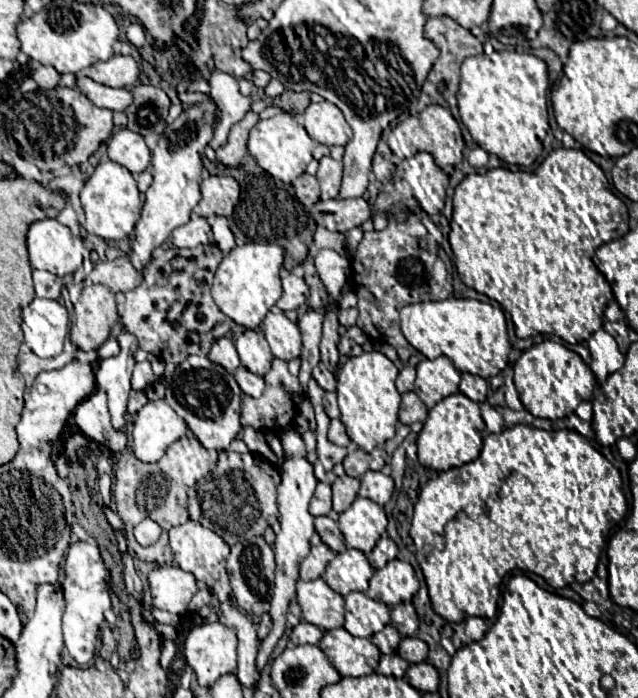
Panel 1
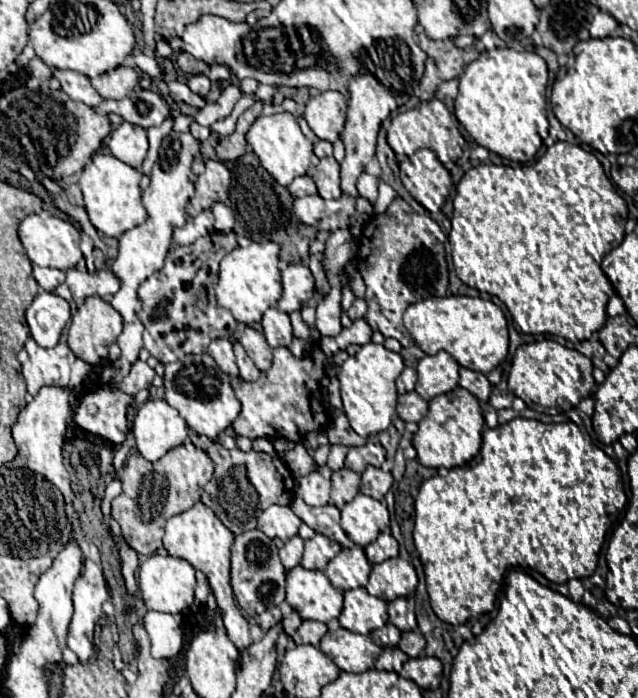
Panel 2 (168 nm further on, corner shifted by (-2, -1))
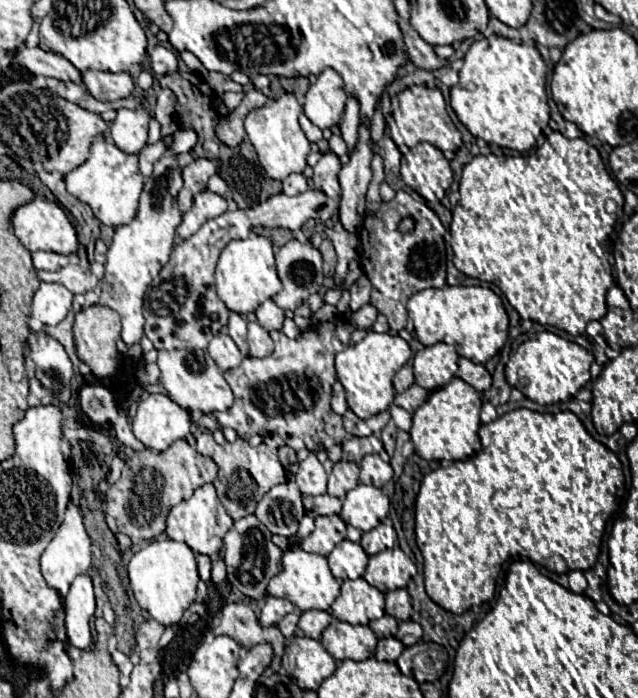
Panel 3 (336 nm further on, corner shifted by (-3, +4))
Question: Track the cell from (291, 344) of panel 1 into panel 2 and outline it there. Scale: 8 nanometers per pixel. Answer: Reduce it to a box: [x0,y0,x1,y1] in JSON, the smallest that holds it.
[262,307,294,347]

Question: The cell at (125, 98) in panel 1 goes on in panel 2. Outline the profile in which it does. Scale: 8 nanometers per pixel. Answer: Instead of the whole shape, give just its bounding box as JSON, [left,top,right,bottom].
[52,69,104,107]

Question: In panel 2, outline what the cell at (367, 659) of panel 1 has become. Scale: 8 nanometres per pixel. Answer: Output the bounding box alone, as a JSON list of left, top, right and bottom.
[320,627,382,673]

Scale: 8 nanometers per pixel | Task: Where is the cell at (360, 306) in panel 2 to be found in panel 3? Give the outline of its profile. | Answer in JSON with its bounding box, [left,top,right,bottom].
[349,276,371,312]

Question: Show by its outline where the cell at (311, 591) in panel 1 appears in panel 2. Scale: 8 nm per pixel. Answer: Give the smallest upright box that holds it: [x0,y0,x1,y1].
[286,565,342,623]

